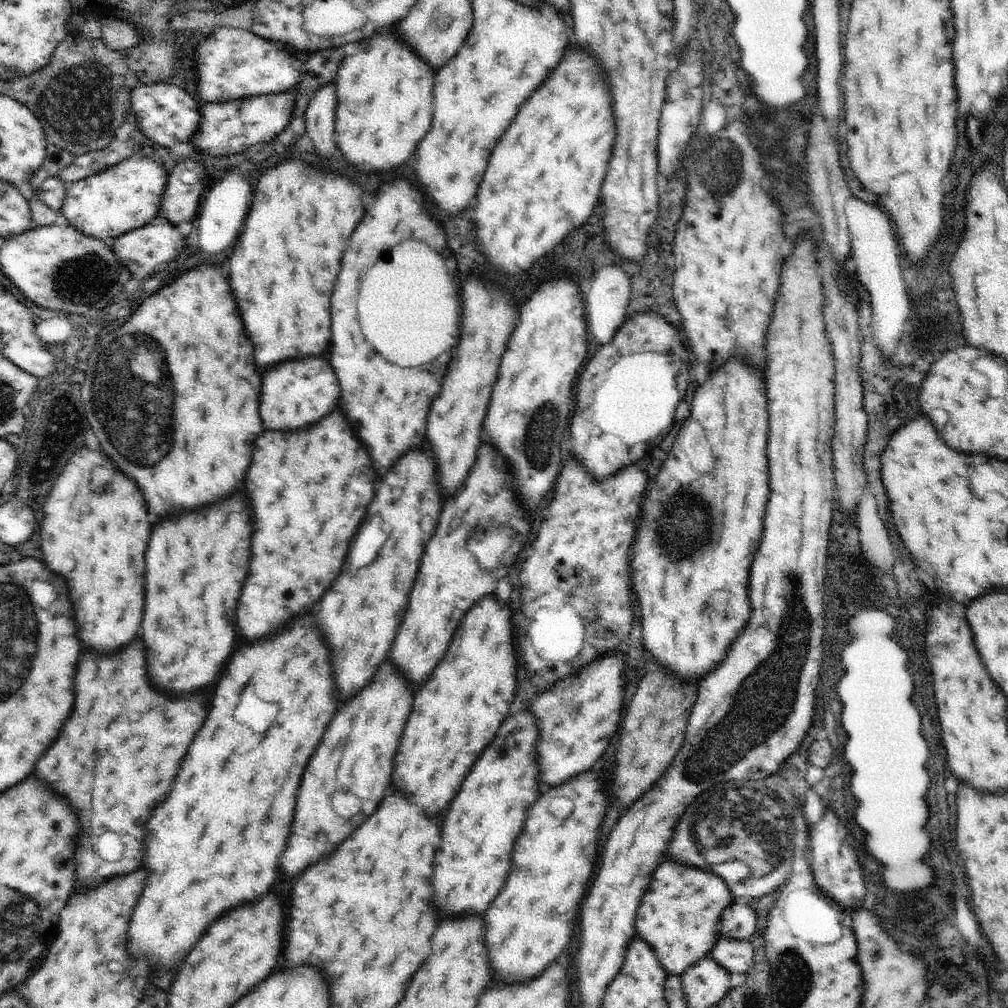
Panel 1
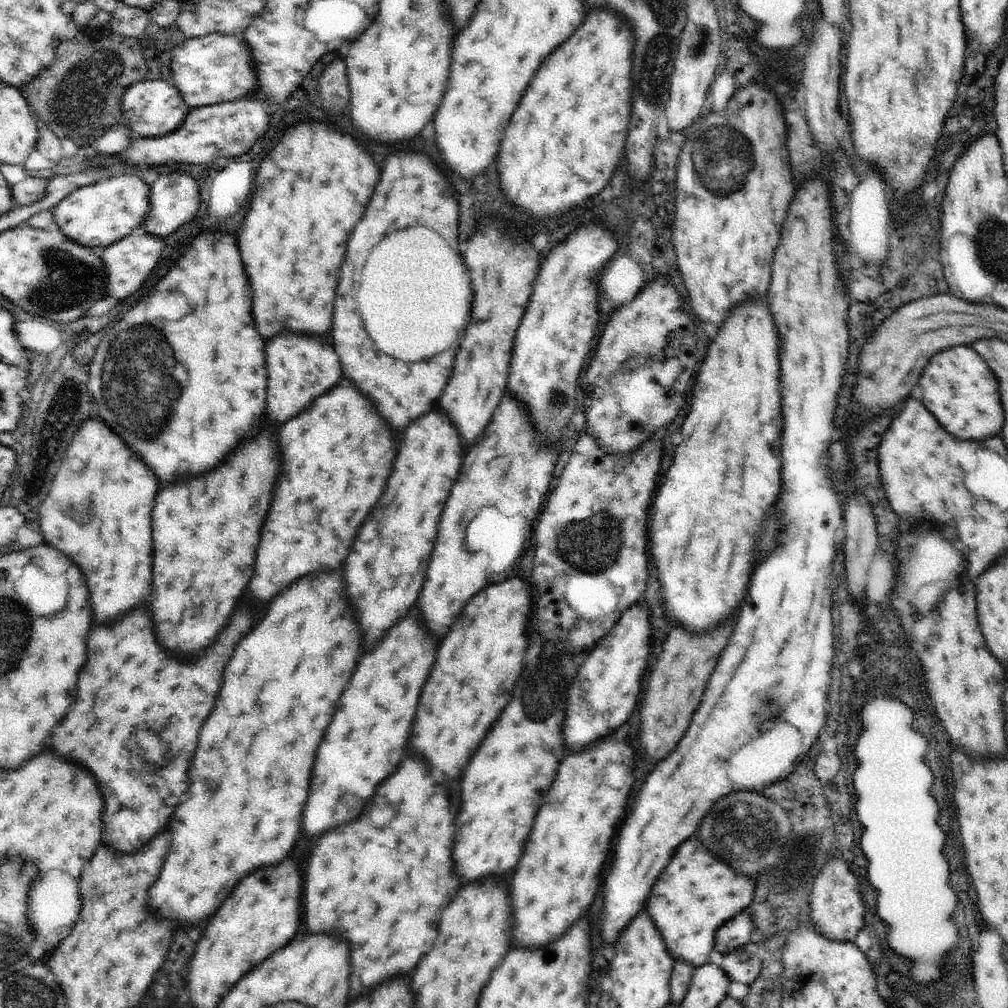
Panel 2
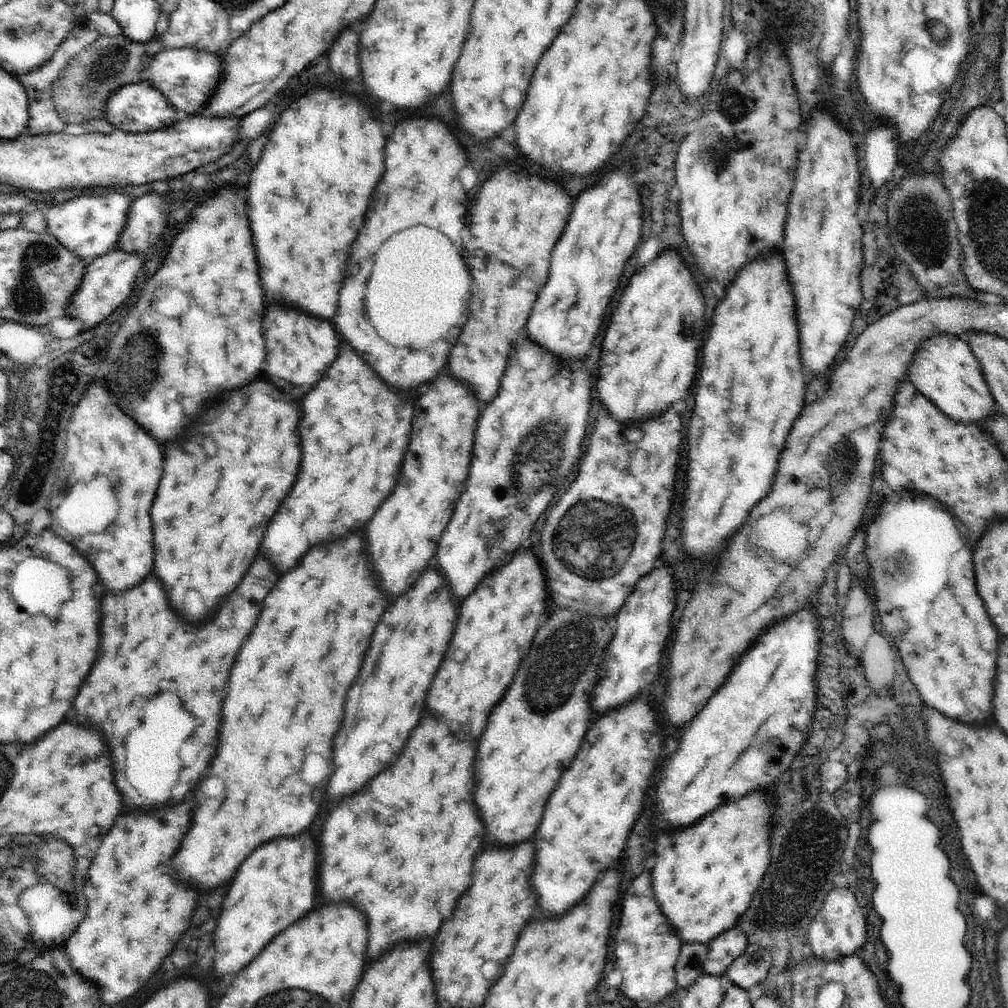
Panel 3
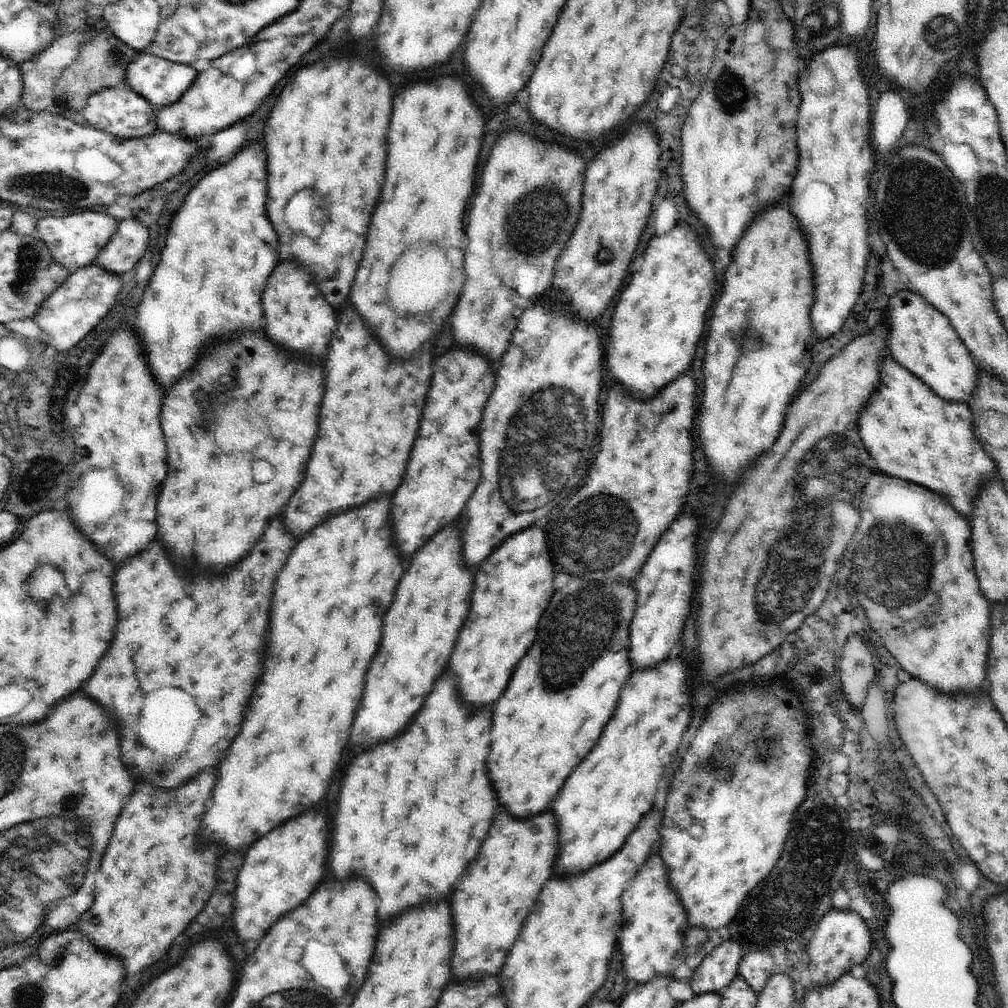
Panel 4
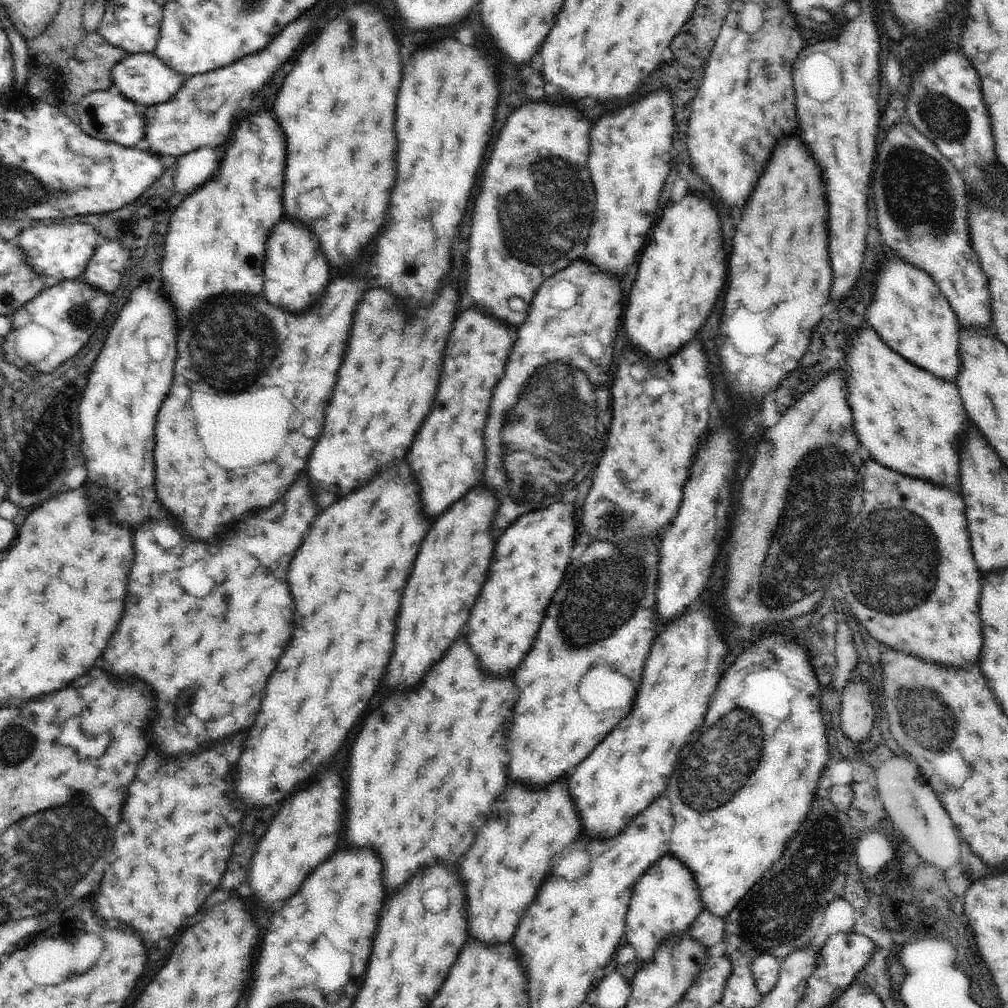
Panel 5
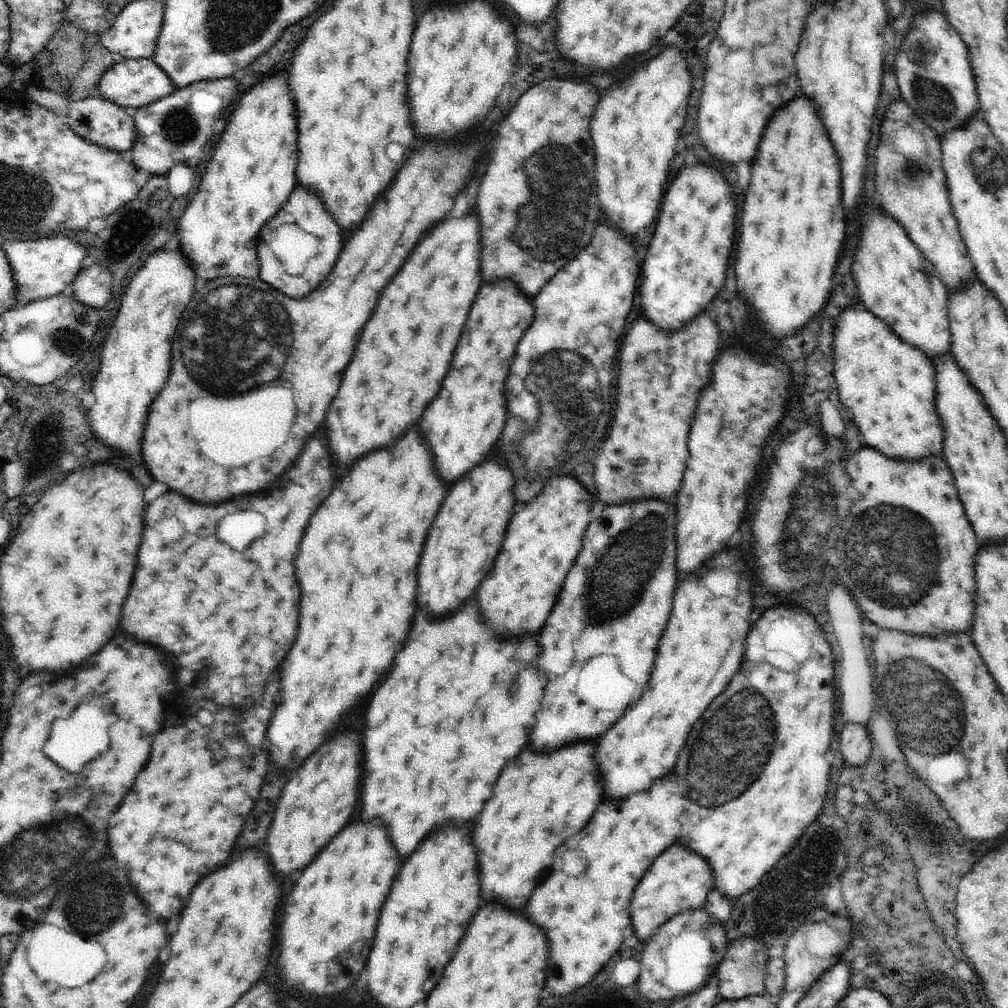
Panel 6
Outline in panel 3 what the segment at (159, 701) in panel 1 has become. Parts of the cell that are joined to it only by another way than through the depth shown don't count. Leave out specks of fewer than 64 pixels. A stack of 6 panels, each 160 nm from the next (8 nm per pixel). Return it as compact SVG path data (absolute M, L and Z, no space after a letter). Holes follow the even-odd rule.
M262 554L256 556L256 560L252 562L252 566L248 570L250 572L244 576L240 586L236 586L236 590L232 590L232 594L228 594L228 598L224 598L224 602L220 604L220 610L204 624L188 624L184 618L180 618L172 610L168 596L164 592L164 586L154 574L150 574L150 578L146 582L140 582L140 586L134 586L122 594L108 592L102 600L104 616L102 616L100 654L98 654L98 660L96 660L90 676L82 684L80 694L76 696L74 722L90 722L90 724L98 724L102 728L102 732L106 734L106 744L110 744L110 752L112 752L114 764L116 764L116 786L122 792L124 800L130 798L126 804L136 810L154 806L126 778L128 736L134 728L144 724L144 704L148 700L152 700L160 694L164 694L164 698L166 698L166 692L176 694L182 704L182 710L186 710L186 714L188 714L188 718L184 722L172 722L176 726L176 730L180 728L176 732L178 744L166 746L166 750L172 752L170 756L178 758L178 760L174 760L174 764L180 766L178 768L178 784L172 790L170 806L176 802L182 802L186 798L186 794L196 788L200 778L208 772L212 758L216 756L216 742L218 742L218 730L220 730L220 718L222 718L222 706L224 706L224 698L226 698L226 684L230 678L230 670L236 662L238 650L242 648L246 638L252 634L252 628L256 626L256 622L260 618L262 602L264 602L266 594L278 582L278 574L276 574L274 566Z

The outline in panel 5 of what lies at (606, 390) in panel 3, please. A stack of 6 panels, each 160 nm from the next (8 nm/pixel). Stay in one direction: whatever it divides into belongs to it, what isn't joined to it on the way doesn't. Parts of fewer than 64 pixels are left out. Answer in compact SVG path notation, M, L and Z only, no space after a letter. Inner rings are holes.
M686 194L680 202L668 200L640 256L638 276L624 310L626 336L636 350L664 360L698 334L726 284L726 252L722 244L718 212L704 196Z

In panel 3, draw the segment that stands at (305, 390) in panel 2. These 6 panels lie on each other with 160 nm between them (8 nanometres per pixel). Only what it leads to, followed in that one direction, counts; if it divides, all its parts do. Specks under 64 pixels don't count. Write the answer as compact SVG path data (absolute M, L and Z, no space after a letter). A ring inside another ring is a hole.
M272 304L264 316L266 330L266 372L284 392L302 398L324 376L338 354L338 334L328 320L312 318L292 306Z

